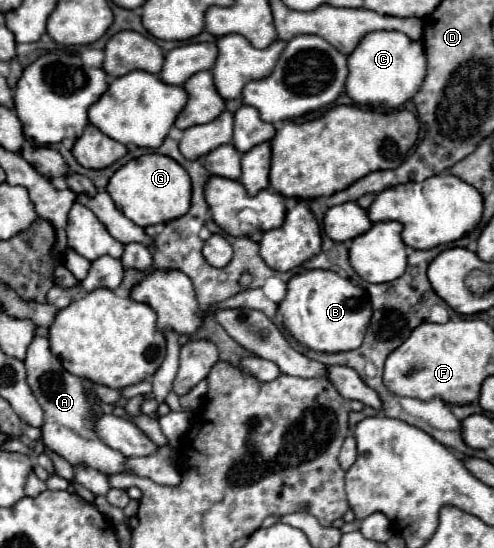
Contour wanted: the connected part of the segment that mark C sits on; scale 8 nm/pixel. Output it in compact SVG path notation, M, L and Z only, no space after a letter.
M377 30L377 32L371 32L371 34L367 34L367 36L363 36L363 40L361 40L361 42L359 42L359 44L357 44L357 48L355 48L355 50L353 50L353 52L351 52L351 54L349 54L349 58L347 58L347 68L349 68L349 74L347 74L347 80L345 80L345 92L347 92L347 96L349 96L349 98L351 98L351 100L353 100L353 102L357 102L357 104L358 104L358 105L361 105L361 106L364 106L364 104L365 104L365 106L370 106L370 107L371 107L371 108L373 108L373 107L375 107L375 106L376 106L376 105L378 105L378 104L383 104L383 106L382 106L382 105L381 105L381 106L379 106L379 107L384 107L384 106L387 106L387 108L397 108L397 106L401 106L401 104L405 104L405 102L407 102L407 100L409 100L409 98L413 98L413 96L415 96L415 92L417 92L417 90L419 90L419 86L421 86L421 82L423 82L423 76L425 76L425 52L423 52L423 44L421 44L421 42L415 42L415 40L411 40L411 38L409 38L409 36L405 36L405 34L403 34L403 32L389 32L389 30Z

